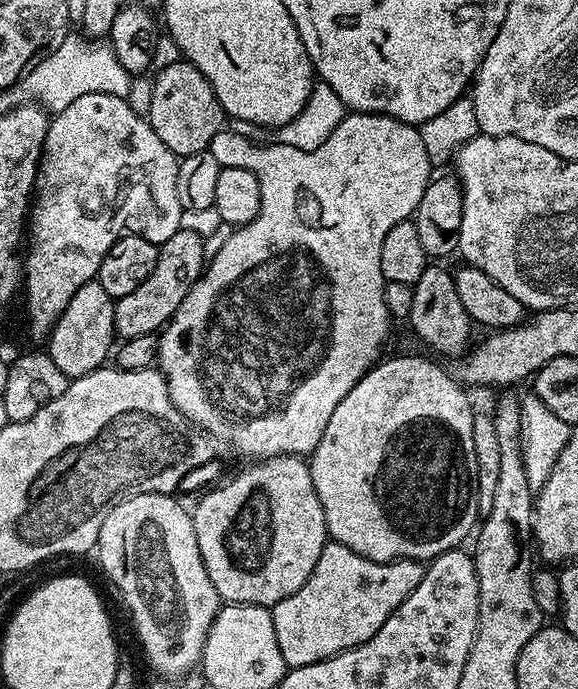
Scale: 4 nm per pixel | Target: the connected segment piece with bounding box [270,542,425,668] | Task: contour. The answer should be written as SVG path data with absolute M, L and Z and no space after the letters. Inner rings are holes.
M325 544L318 562L314 562L314 570L310 570L310 578L290 598L282 598L282 602L270 609L278 650L282 650L285 665L288 668L310 666L374 638L386 618L422 582L424 569L425 565L418 560L374 562L362 558L362 554L354 554L345 544Z

